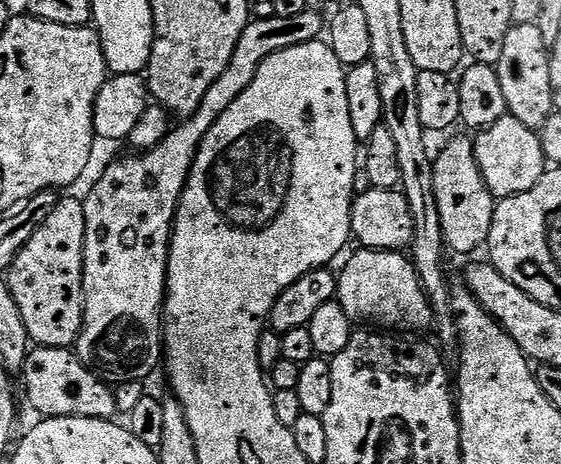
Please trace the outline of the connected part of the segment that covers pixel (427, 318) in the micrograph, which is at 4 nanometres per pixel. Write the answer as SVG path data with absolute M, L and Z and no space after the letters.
M373 248L356 250L345 262L344 269L339 269L335 299L360 326L375 326L400 334L424 334L434 324L434 313L416 268L404 252L375 252Z

